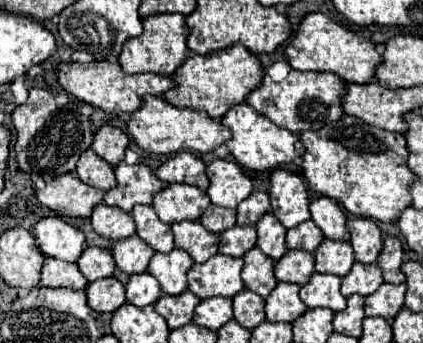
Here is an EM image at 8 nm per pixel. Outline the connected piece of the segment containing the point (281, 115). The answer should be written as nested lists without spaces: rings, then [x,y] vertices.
[[[290,70],[282,82],[274,82],[268,74],[264,74],[260,86],[248,94],[246,104],[250,104],[258,114],[272,120],[276,126],[298,134],[304,130],[318,130],[324,124],[336,122],[342,116],[340,108],[342,94],[344,82],[336,78],[332,72]]]

